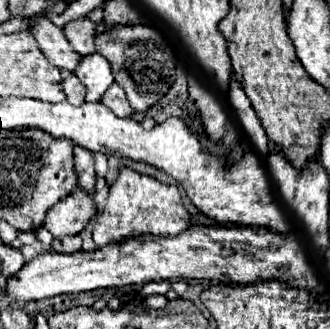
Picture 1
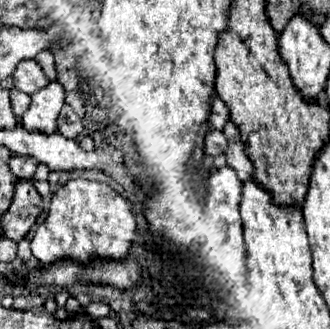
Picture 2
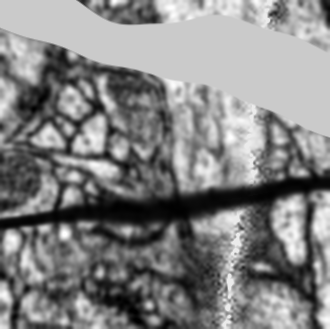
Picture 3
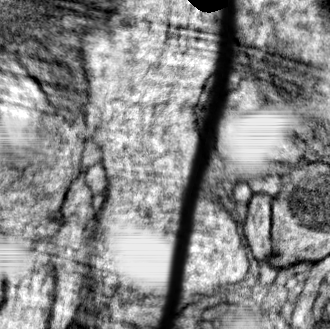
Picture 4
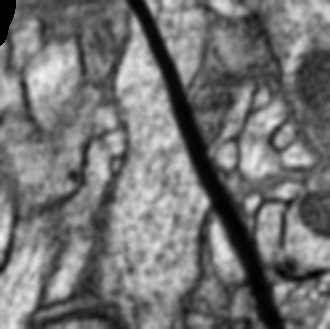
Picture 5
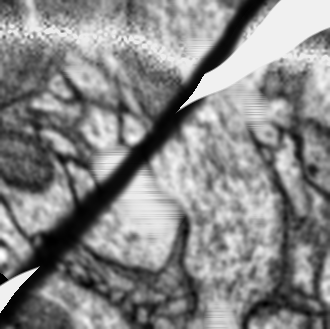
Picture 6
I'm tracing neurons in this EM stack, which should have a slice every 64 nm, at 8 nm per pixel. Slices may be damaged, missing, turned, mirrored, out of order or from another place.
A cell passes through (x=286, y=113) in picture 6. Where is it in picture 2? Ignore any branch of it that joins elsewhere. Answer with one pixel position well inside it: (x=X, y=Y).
(x=219, y=114)

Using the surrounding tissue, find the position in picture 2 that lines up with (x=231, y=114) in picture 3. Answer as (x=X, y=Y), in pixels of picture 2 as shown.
(x=181, y=80)

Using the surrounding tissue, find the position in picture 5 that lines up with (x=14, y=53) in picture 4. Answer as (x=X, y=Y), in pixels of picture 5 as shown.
(x=73, y=12)

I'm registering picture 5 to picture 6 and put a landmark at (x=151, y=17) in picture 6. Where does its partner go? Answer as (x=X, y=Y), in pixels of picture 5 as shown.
(x=182, y=51)

